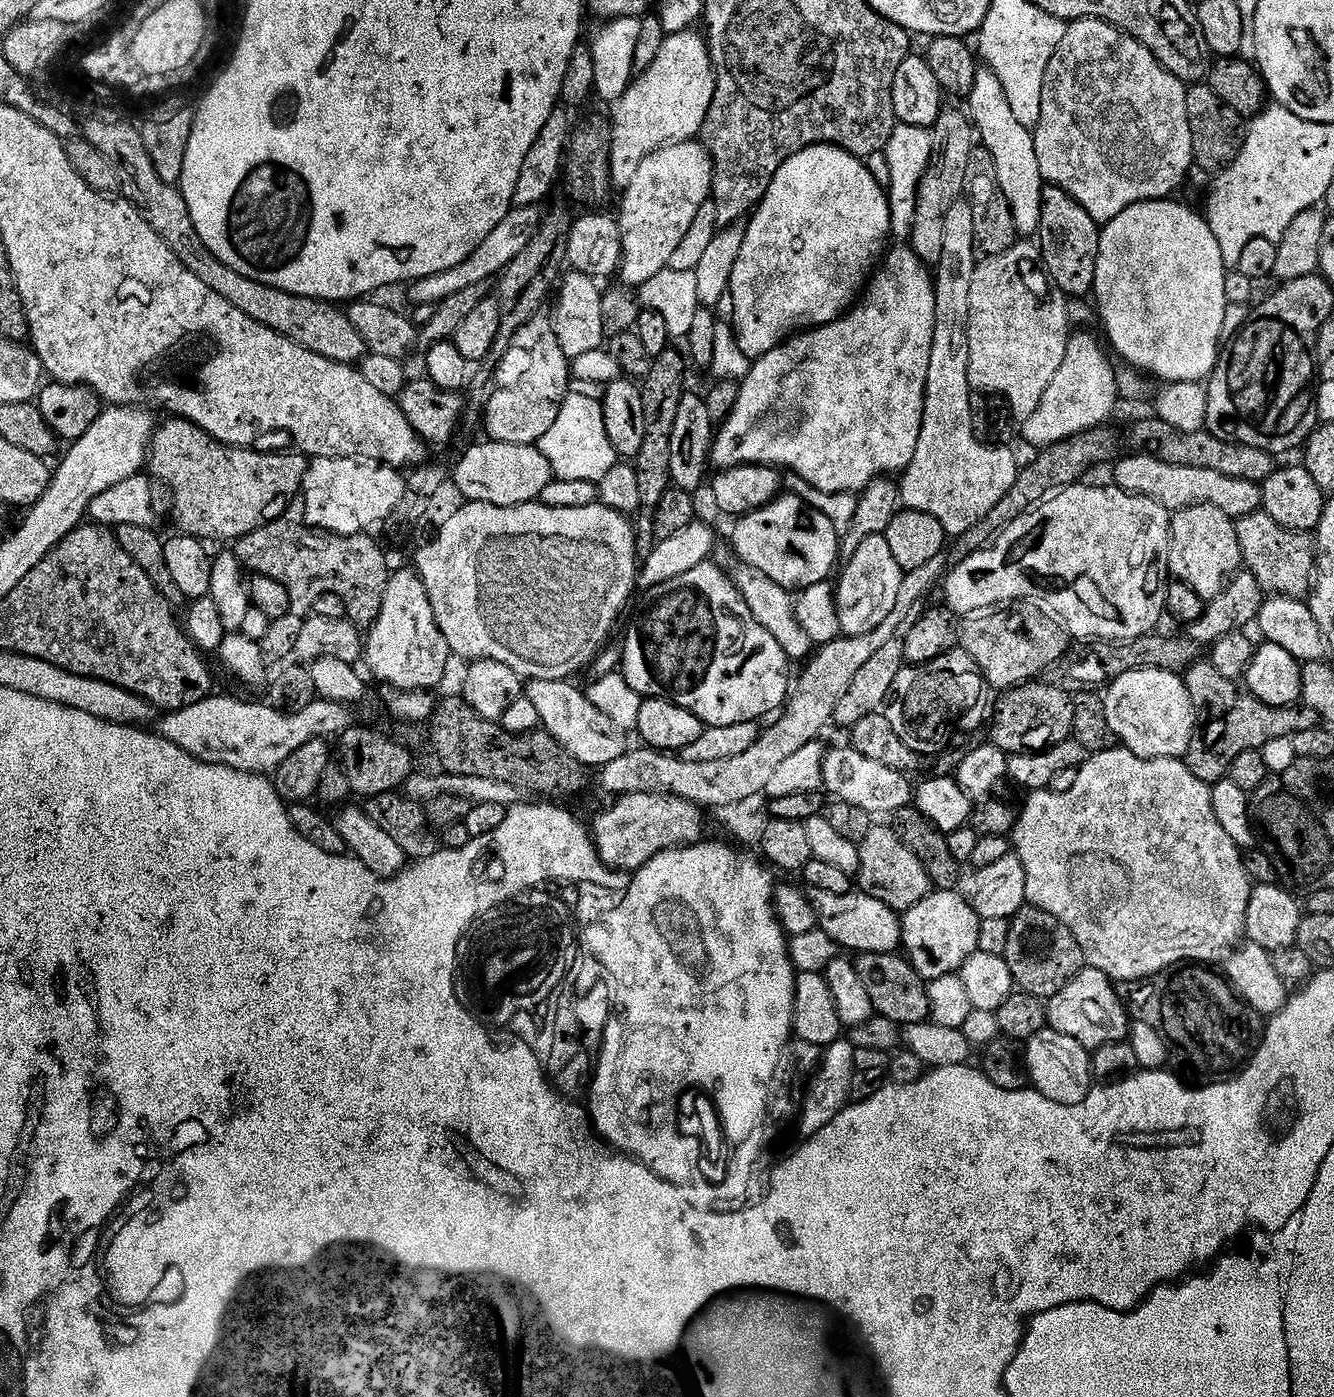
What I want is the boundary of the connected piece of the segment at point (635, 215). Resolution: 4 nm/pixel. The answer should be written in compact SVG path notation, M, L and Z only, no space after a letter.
M695 139L682 140L679 142L669 142L664 147L659 148L650 158L646 158L638 166L638 170L631 173L632 181L628 184L628 189L624 192L624 205L618 211L620 221L620 232L624 236L624 254L622 257L623 267L632 268L633 285L644 284L654 274L658 274L662 269L668 267L670 258L674 258L674 250L678 250L678 245L682 238L686 238L686 230L694 226L694 218L698 218L698 210L709 203L714 192L714 157L703 143Z

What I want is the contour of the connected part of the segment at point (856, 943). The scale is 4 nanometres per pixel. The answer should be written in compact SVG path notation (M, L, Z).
M853 890L841 896L821 895L818 908L822 913L823 931L829 932L843 949L853 948L856 952L867 954L879 952L892 954L902 944L902 920L897 909L891 908L885 900L871 891Z

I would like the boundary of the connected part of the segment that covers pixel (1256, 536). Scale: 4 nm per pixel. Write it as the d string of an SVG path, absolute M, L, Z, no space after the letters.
M1266 510L1251 512L1249 516L1239 517L1236 533L1240 539L1240 555L1247 552L1262 552L1262 564L1270 574L1271 591L1293 598L1303 597L1304 591L1309 591L1314 580L1314 573L1318 568L1318 552L1314 547L1311 535L1300 530L1283 528Z

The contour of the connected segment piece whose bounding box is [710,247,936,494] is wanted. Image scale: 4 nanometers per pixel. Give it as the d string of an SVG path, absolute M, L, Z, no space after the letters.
M915 247L912 248L896 248L893 252L891 249L891 251L883 257L882 267L871 277L870 283L867 285L862 299L847 314L841 316L840 319L835 320L832 324L822 324L811 330L804 330L799 334L793 335L791 338L785 340L783 344L765 352L763 356L759 357L759 359L751 365L748 376L745 376L742 383L739 385L740 393L738 394L736 405L728 416L728 419L719 425L718 431L715 433L712 441L710 460L713 465L715 463L717 464L717 469L723 470L726 468L735 468L736 465L745 462L771 464L773 466L779 466L784 470L787 470L787 468L793 468L793 470L796 471L802 479L809 480L807 483L811 485L811 487L822 490L823 492L850 492L856 494L861 490L864 490L872 480L876 480L880 477L887 477L889 474L896 474L894 472L897 472L897 474L903 473L912 465L912 459L918 450L918 442L920 441L920 435L922 434L922 426L924 425L924 397L928 395L928 381L930 379L930 373L934 368L934 345L936 342L936 285L934 283L934 276L930 271L930 268L928 272L927 266L920 261L919 254L921 255L921 253L917 251Z

